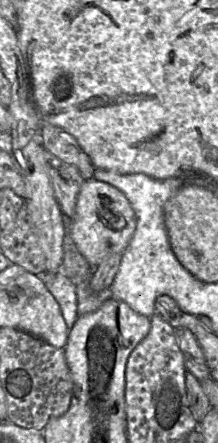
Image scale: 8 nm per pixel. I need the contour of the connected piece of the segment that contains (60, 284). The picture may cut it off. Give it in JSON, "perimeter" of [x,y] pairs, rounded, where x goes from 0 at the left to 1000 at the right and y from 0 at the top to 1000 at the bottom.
{"perimeter":[[[284,612],[206,614],[183,625],[266,682],[321,747],[362,713],[349,646]]]}

